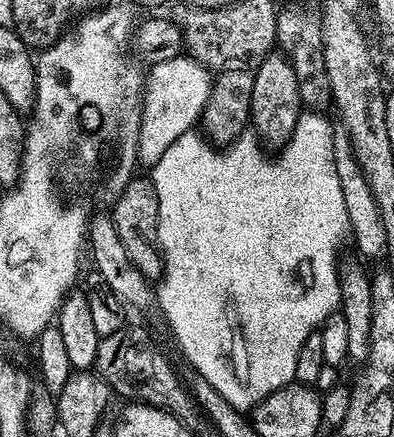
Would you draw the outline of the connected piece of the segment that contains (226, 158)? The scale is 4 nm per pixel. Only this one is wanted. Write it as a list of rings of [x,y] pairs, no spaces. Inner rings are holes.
[[[317,110],[302,111],[301,116],[298,118],[298,124],[294,128],[294,132],[290,136],[290,140],[284,148],[280,151],[281,158],[275,163],[271,164],[265,160],[261,154],[262,147],[256,135],[242,134],[228,145],[224,150],[218,150],[204,135],[198,134],[194,140],[190,138],[182,138],[176,140],[171,144],[165,153],[160,163],[157,163],[151,168],[151,179],[155,186],[155,194],[161,198],[161,223],[159,225],[159,247],[161,250],[161,259],[167,262],[167,275],[160,281],[161,287],[161,312],[165,316],[169,316],[169,328],[173,332],[177,332],[177,344],[181,348],[185,348],[185,360],[194,369],[192,370],[196,375],[205,379],[211,386],[215,386],[215,390],[219,390],[219,394],[223,394],[223,398],[227,398],[227,402],[231,402],[231,406],[242,410],[252,410],[261,403],[262,400],[267,399],[268,396],[275,390],[283,387],[283,382],[293,380],[295,374],[295,361],[299,358],[299,349],[303,347],[303,342],[308,338],[312,332],[318,331],[324,325],[325,320],[328,318],[331,310],[336,309],[339,304],[339,293],[337,291],[337,270],[339,267],[339,255],[337,256],[337,236],[346,235],[347,223],[344,208],[344,196],[342,187],[339,184],[339,177],[336,173],[335,166],[335,150],[333,149],[333,137],[335,135],[335,128],[329,125],[329,120]]]

